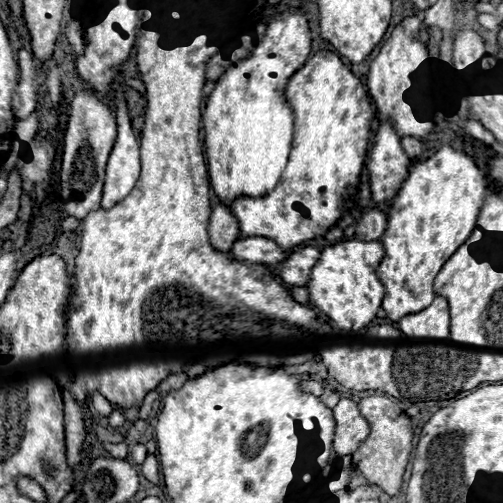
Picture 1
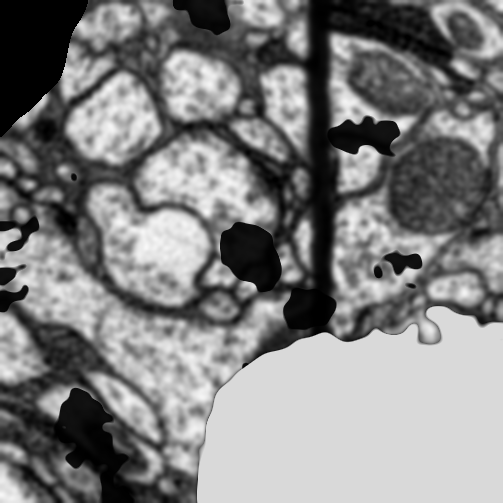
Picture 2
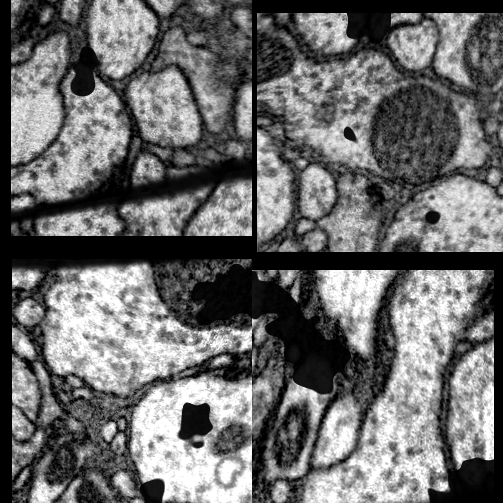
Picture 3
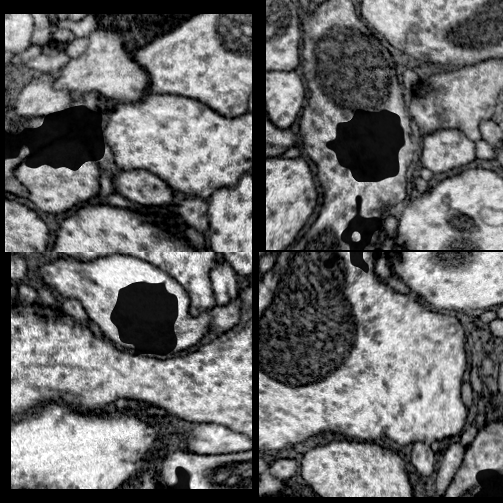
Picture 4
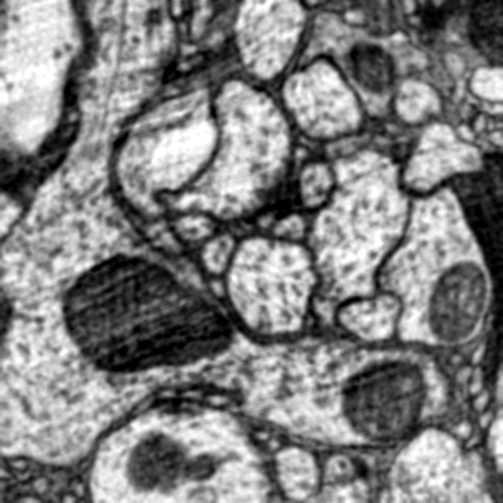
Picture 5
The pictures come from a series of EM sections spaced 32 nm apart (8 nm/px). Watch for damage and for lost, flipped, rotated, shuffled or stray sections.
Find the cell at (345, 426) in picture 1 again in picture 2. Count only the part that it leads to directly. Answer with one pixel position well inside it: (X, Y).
(465, 289)

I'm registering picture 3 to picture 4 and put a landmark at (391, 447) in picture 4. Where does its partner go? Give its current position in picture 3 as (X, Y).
(45, 280)

